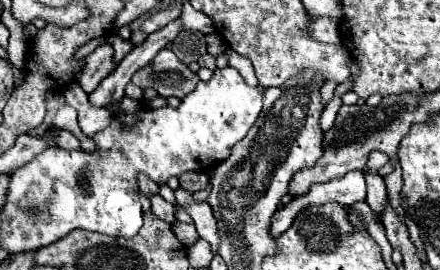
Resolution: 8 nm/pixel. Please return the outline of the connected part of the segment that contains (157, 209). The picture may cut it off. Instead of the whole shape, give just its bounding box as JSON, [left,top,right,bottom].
[150,195,176,225]

